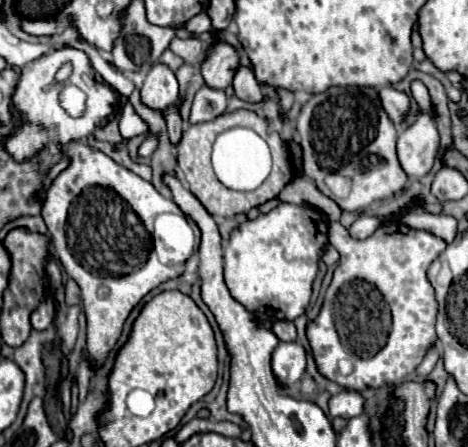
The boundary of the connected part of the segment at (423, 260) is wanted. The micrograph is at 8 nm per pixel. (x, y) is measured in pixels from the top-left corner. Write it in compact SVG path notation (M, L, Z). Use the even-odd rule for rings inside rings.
M339 221L329 223L329 243L339 251L341 257L333 271L333 279L325 293L325 301L323 301L319 315L307 323L307 339L309 339L313 359L315 359L319 373L323 377L339 383L341 387L347 387L353 391L377 389L381 385L407 381L409 375L413 375L417 365L423 361L427 349L431 345L439 343L439 339L435 335L437 299L435 299L435 291L427 279L427 269L433 263L433 259L445 249L447 243L441 237L435 237L433 233L411 229L403 223L381 225L371 237L357 241L347 233L347 229ZM349 283L365 283L365 289L363 291L343 291L343 287ZM341 359L351 359L351 363L353 363L351 375L339 373L337 363Z

